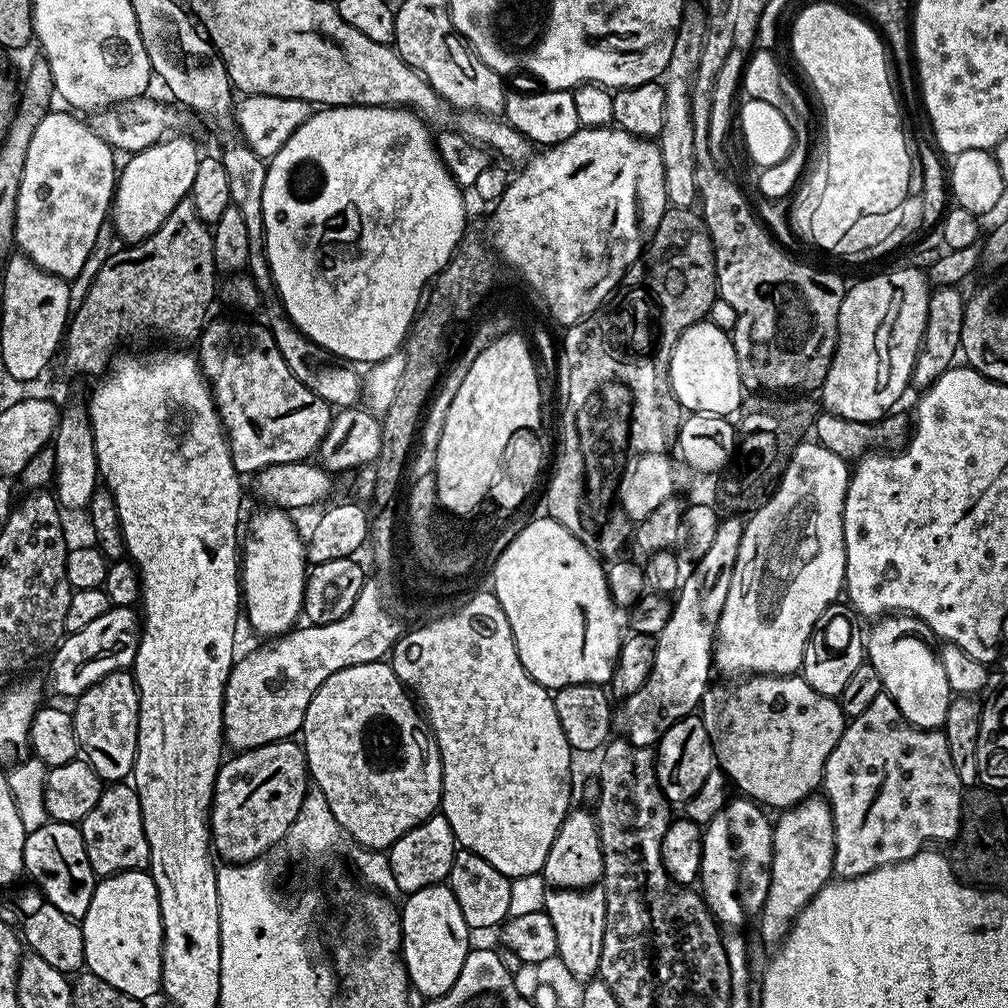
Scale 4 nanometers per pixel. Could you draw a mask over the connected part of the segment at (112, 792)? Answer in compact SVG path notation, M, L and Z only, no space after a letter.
M112 782L101 791L98 802L94 802L94 810L79 821L82 842L86 842L86 858L90 858L90 866L97 877L113 876L119 872L139 872L149 867L150 846L146 842L146 826L142 826L142 806L138 802L138 794L131 783Z

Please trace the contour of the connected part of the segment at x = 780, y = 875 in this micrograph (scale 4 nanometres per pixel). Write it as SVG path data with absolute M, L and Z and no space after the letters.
M810 795L801 804L783 809L777 816L780 817L775 817L772 826L772 881L766 902L758 913L759 939L771 946L779 946L788 937L793 920L798 918L800 911L816 897L818 890L822 890L822 886L826 886L834 876L834 818L823 795Z

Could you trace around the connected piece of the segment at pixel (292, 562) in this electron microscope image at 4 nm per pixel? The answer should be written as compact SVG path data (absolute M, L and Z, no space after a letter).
M271 506L261 507L261 512L256 512L252 517L247 517L246 531L242 536L242 555L239 557L240 565L240 591L242 593L242 612L246 617L246 624L253 628L264 638L275 638L291 632L297 627L304 611L304 587L308 581L310 565L306 555L306 540L296 529L296 524L291 520L289 513L282 508Z

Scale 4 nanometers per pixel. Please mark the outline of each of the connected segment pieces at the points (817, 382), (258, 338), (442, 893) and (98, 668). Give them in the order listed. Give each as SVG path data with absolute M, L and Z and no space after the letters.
M705 63L696 71L696 79L692 82L692 118L694 120L694 158L696 159L696 181L698 182L698 208L704 218L704 224L708 227L708 233L712 239L712 249L716 259L716 291L718 296L734 306L737 311L737 324L730 331L732 345L738 358L740 367L740 379L744 381L745 389L751 391L765 390L768 392L783 392L786 394L812 394L824 385L824 379L828 373L828 367L832 361L832 356L836 353L836 335L838 334L838 310L842 306L842 298L846 291L846 283L840 276L835 276L832 272L819 272L816 268L811 268L808 264L803 264L800 260L795 260L780 244L773 239L772 233L762 223L760 217L754 211L753 205L748 205L748 200L744 197L744 192L728 176L723 176L721 169L710 158L710 98L712 97L712 83L718 74L718 63Z
M214 320L205 323L198 337L198 359L204 377L212 385L237 472L255 474L266 466L308 460L328 433L333 405L318 399L314 390L302 386L290 374L286 358L278 354L272 333L263 323Z
M447 883L426 886L417 892L407 893L408 900L399 909L400 914L400 950L404 962L404 970L408 973L409 985L423 998L441 996L458 982L458 974L462 974L462 962L466 962L470 951L468 935L470 929L466 918L462 918L462 909L458 907L458 898L448 889Z
M108 607L106 614L100 615L94 622L82 626L82 630L69 632L56 645L48 664L48 680L60 696L75 698L81 696L94 682L114 674L131 669L138 654L141 617L135 607Z

